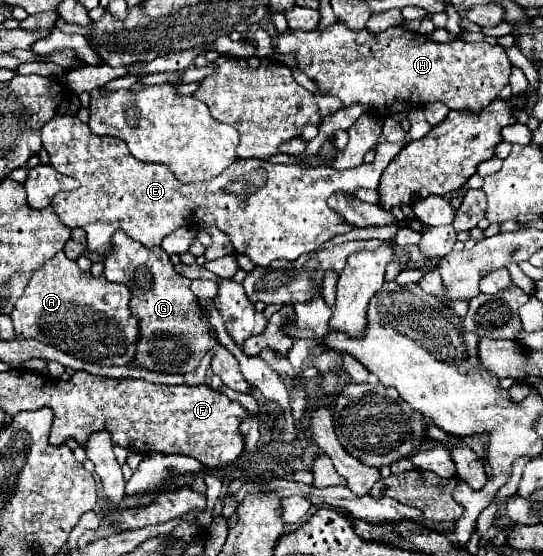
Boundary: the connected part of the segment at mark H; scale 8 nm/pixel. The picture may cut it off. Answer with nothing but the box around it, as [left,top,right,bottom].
[277,23,511,117]

